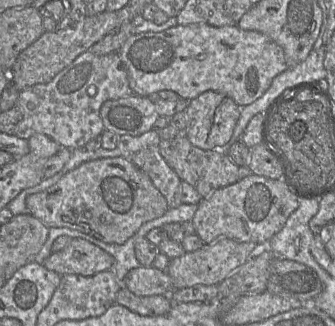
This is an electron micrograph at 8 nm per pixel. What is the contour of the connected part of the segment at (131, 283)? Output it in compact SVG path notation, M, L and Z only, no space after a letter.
M138 267L130 270L124 278L125 287L137 296L170 296L173 291L171 277L165 270Z

